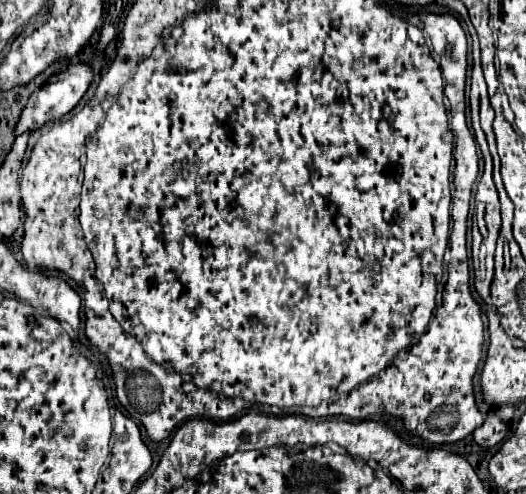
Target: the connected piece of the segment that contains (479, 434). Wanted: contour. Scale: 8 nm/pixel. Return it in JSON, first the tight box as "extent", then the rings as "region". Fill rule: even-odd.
{"extent":[472,411,508,447],"region":[[[490,411],[484,425],[478,427],[472,435],[474,435],[474,441],[482,447],[494,447],[498,445],[508,433],[508,425],[502,421],[502,417],[496,413],[496,411]]]}

